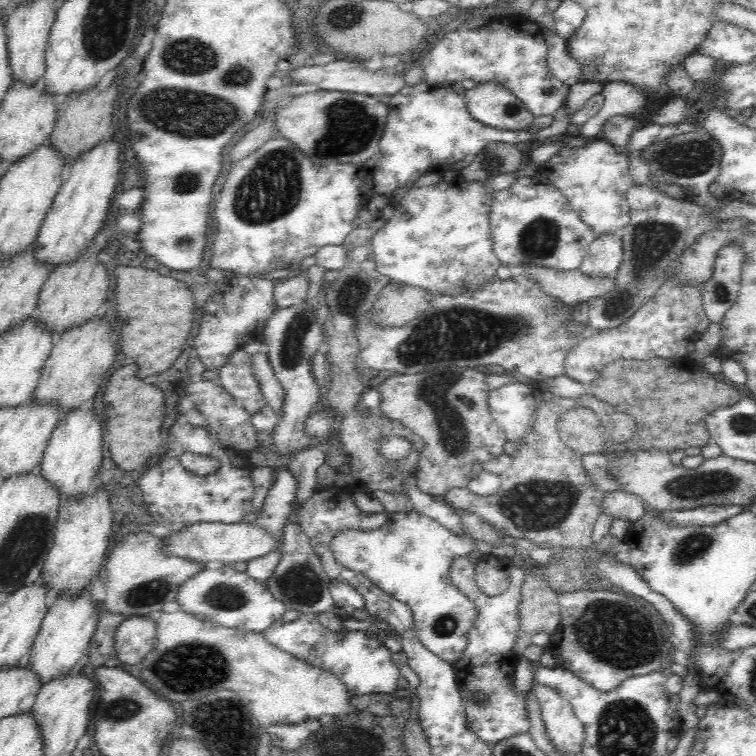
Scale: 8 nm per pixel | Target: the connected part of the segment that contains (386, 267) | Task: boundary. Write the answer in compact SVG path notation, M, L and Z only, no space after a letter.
M456 179L450 184L414 188L406 196L371 242L375 254L376 269L391 282L416 286L433 294L454 294L454 289L466 285L475 289L478 285L497 276L500 260L495 256L489 228L491 198L485 194L483 181L464 182Z

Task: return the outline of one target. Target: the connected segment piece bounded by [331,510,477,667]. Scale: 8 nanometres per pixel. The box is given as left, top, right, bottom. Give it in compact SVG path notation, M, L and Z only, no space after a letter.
M412 510L408 513L402 512L389 515L388 520L384 525L371 531L348 530L337 534L334 538L332 538L331 547L333 550L333 556L338 562L340 562L341 565L344 565L354 571L358 571L359 573L364 573L364 575L366 575L374 584L378 585L380 589L384 589L386 593L390 593L391 597L406 603L410 607L412 613L411 636L413 636L422 646L424 646L426 650L429 650L432 654L435 654L438 658L441 658L446 664L448 664L448 666L453 667L454 664L462 660L462 654L464 654L469 638L469 630L472 628L472 625L476 620L477 611L475 604L470 602L470 599L466 598L464 594L460 594L458 589L451 583L449 568L450 563L455 558L466 556L475 548L473 540L468 535L465 535L464 533L456 533L442 526L442 524L436 523L433 519L427 518L423 514L416 513Z

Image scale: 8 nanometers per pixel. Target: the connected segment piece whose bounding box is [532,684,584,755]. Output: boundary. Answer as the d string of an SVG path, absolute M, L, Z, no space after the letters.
M533 684L540 701L542 719L554 747L563 754L580 754L584 740L584 726L579 722L568 701L550 686Z

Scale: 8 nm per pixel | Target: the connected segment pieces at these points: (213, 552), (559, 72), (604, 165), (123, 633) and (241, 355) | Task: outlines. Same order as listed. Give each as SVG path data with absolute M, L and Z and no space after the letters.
M200 522L196 525L186 525L180 530L172 531L163 539L161 553L170 558L188 558L192 562L210 564L210 562L222 562L222 564L234 565L236 562L248 562L264 556L277 545L277 542L260 526L244 522L234 524Z
M547 30L545 43L547 48L547 67L549 73L569 87L584 81L582 67L568 51L567 43L552 30Z
M597 139L583 146L564 144L538 170L538 179L555 186L567 199L570 208L592 231L595 239L602 235L620 234L629 225L628 190L633 184L629 167L630 155L610 143Z
M141 616L127 617L117 624L113 634L112 648L118 662L140 662L156 642L154 620Z
M243 349L233 350L226 359L225 365L216 372L218 384L248 413L252 414L266 405L258 380L252 375L250 355Z

